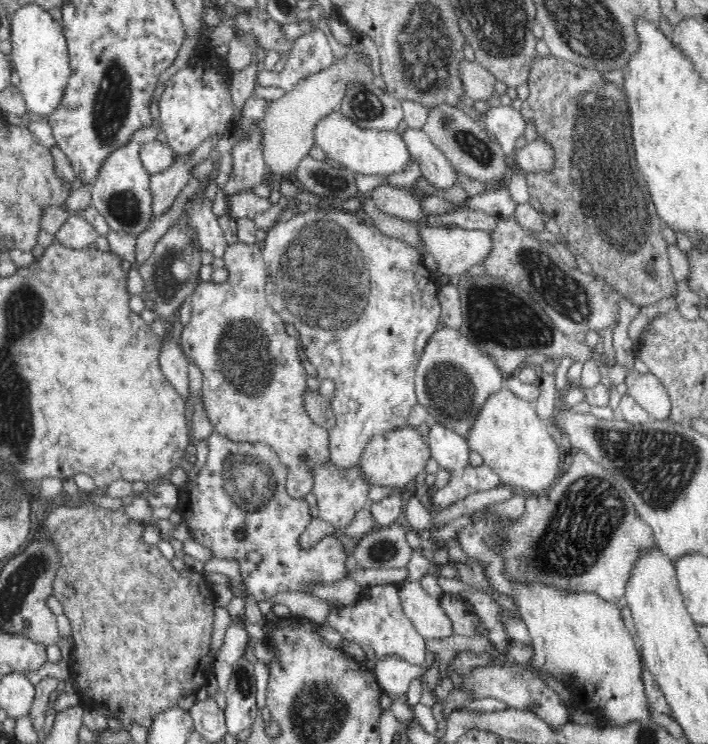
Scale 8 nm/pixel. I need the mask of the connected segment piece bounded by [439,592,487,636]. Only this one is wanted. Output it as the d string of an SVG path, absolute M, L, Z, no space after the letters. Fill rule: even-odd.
M444 592L439 602L444 608L447 618L452 622L454 634L475 636L484 635L487 632L481 618L464 597L460 597L459 594ZM479 622L481 624L477 624Z

